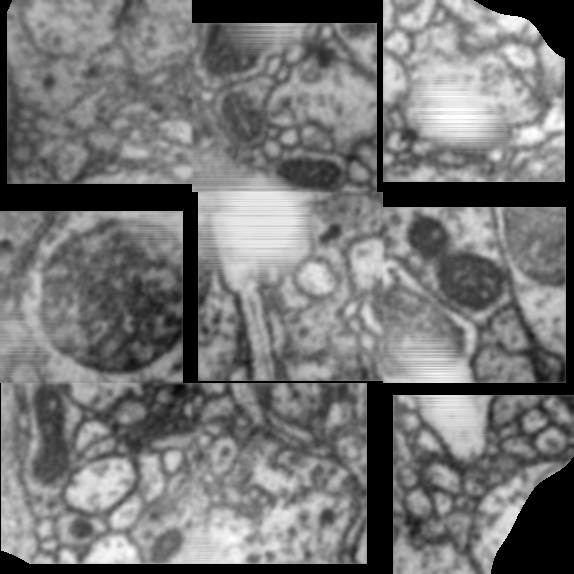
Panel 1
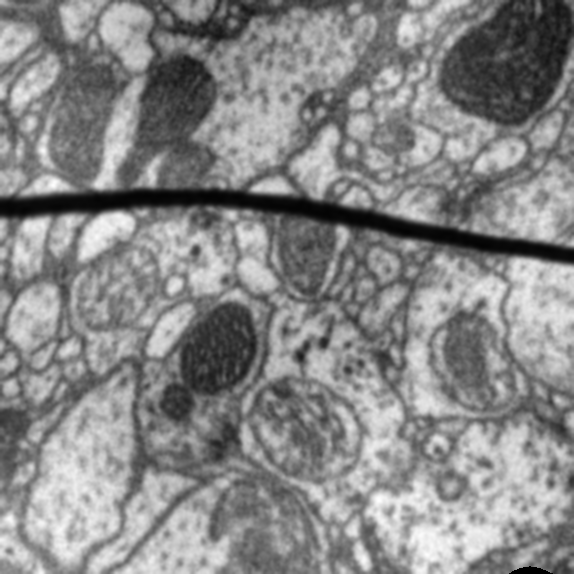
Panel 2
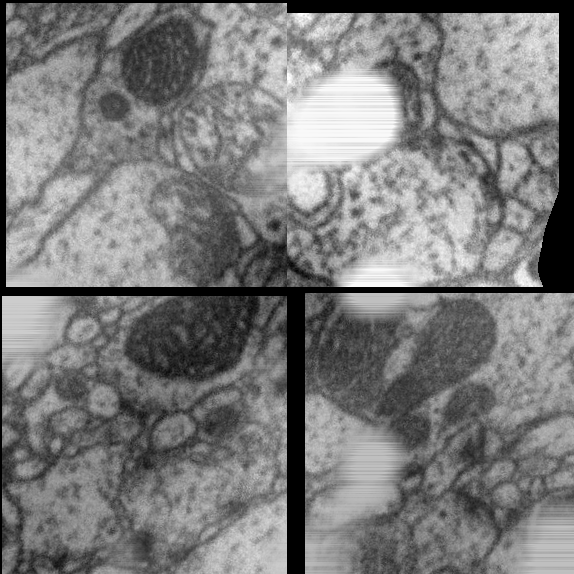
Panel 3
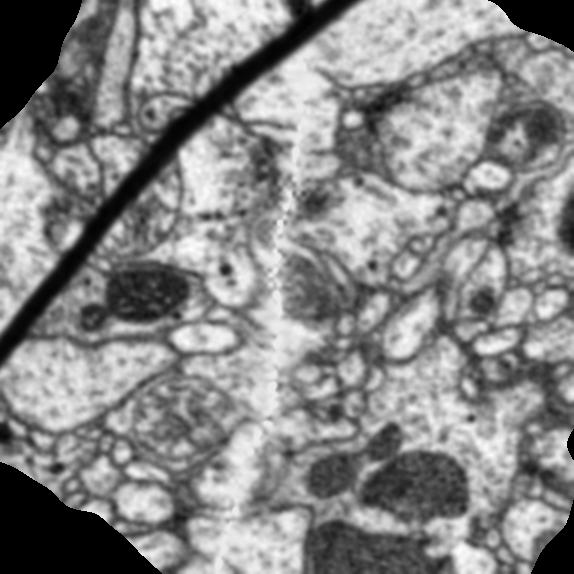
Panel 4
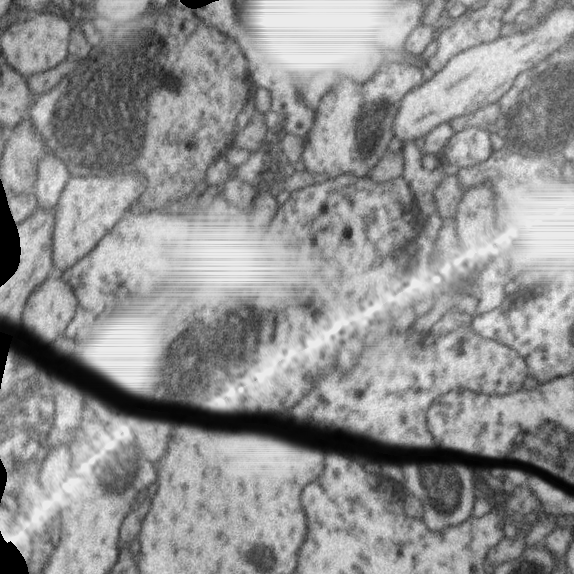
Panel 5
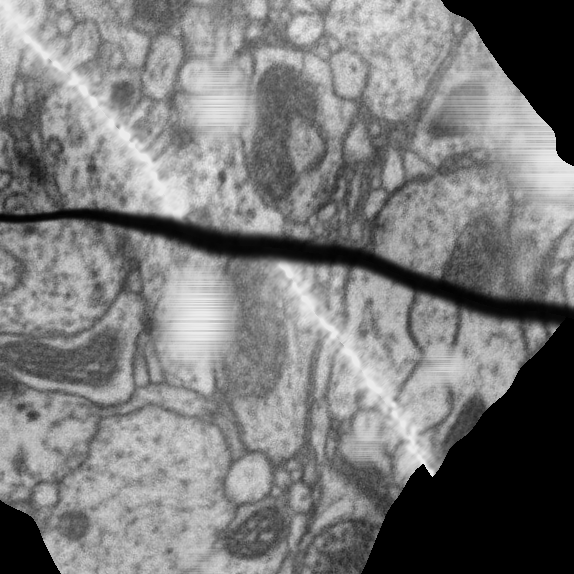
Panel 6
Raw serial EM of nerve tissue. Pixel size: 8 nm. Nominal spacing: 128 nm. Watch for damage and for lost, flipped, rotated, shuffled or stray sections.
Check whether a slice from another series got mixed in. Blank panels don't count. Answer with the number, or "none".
1

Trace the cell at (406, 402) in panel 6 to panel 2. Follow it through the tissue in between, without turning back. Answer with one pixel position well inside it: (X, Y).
(36, 313)

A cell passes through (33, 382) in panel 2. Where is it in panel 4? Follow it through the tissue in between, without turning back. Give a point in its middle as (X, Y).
(98, 477)

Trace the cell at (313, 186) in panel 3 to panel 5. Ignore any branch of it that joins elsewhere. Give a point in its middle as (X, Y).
(542, 458)

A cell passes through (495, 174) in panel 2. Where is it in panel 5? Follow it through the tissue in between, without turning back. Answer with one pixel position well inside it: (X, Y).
(471, 148)

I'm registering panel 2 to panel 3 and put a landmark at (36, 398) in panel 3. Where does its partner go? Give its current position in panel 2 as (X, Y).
(357, 144)

